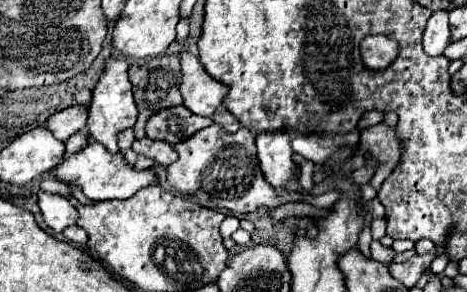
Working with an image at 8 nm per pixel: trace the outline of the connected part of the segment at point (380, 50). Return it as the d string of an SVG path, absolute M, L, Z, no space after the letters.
M384 35L367 36L360 46L364 66L372 70L386 68L398 54L398 46L392 38Z

